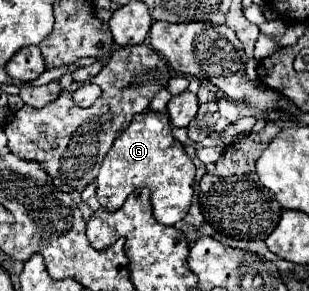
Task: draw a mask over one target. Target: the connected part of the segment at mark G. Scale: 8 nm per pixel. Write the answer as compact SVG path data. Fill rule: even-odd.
M148 111L136 115L104 157L96 177L96 187L96 197L106 211L120 209L134 189L148 187L152 211L158 223L176 225L186 217L194 195L194 163L186 155L184 145L172 137L172 123L166 113Z

